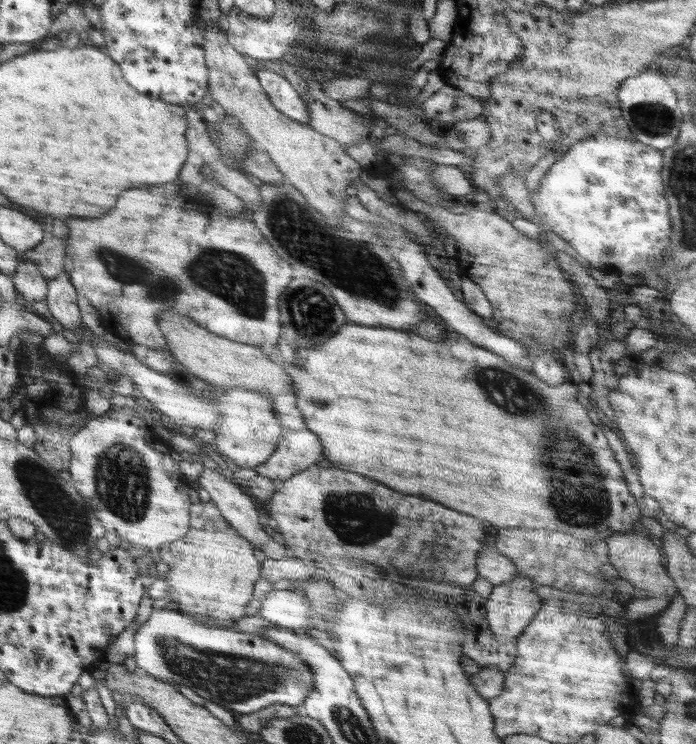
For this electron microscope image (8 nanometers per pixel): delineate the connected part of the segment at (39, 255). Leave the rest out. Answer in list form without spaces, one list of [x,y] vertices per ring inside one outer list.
[[[51,237],[35,247],[34,250],[18,253],[18,264],[32,262],[41,268],[42,274],[48,279],[56,278],[65,272],[63,264],[65,256],[66,240]]]

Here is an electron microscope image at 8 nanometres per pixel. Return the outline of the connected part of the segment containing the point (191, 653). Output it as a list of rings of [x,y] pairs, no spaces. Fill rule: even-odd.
[[[168,608],[154,610],[137,628],[133,656],[138,670],[175,686],[184,685],[236,716],[276,703],[301,710],[303,698],[313,689],[309,666],[291,650],[263,638],[262,633],[205,625]]]

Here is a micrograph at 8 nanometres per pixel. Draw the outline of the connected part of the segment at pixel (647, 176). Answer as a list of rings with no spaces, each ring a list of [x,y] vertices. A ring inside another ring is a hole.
[[[602,133],[574,144],[570,154],[561,155],[561,159],[551,166],[550,172],[542,177],[538,193],[530,193],[538,224],[566,240],[580,256],[590,260],[592,268],[640,279],[644,272],[664,258],[660,254],[667,254],[672,225],[660,178],[663,154],[630,138],[622,140]]]

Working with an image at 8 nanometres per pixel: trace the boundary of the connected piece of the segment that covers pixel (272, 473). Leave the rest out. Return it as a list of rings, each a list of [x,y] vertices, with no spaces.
[[[310,430],[286,432],[274,454],[254,469],[259,476],[284,482],[288,478],[310,469],[324,458],[322,444]]]

